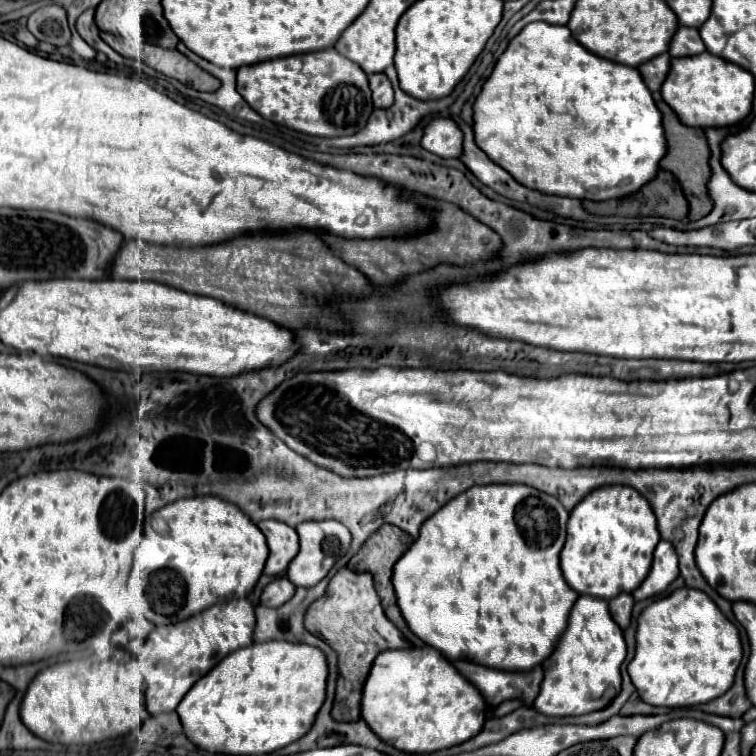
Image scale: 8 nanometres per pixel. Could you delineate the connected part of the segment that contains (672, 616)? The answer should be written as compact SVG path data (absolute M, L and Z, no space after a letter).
M687 586L649 604L641 612L637 620L635 642L637 642L635 656L627 666L631 682L637 688L643 702L665 708L697 706L723 696L731 688L735 670L743 658L743 648L737 628L721 614L721 610L705 592Z

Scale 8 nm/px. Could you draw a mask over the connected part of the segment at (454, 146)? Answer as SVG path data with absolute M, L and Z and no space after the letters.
M433 118L421 138L421 146L441 158L457 158L461 154L463 134L451 118Z

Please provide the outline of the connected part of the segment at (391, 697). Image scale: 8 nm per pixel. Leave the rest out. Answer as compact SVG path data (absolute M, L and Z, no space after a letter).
M435 648L385 650L375 658L363 686L361 718L385 742L397 750L425 754L451 748L473 738L485 722L485 702L451 662Z

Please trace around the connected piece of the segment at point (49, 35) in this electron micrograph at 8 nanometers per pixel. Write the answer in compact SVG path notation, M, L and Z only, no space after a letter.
M49 4L35 10L27 20L27 30L41 42L53 46L67 46L71 40L71 30L67 26L67 14L61 6Z

